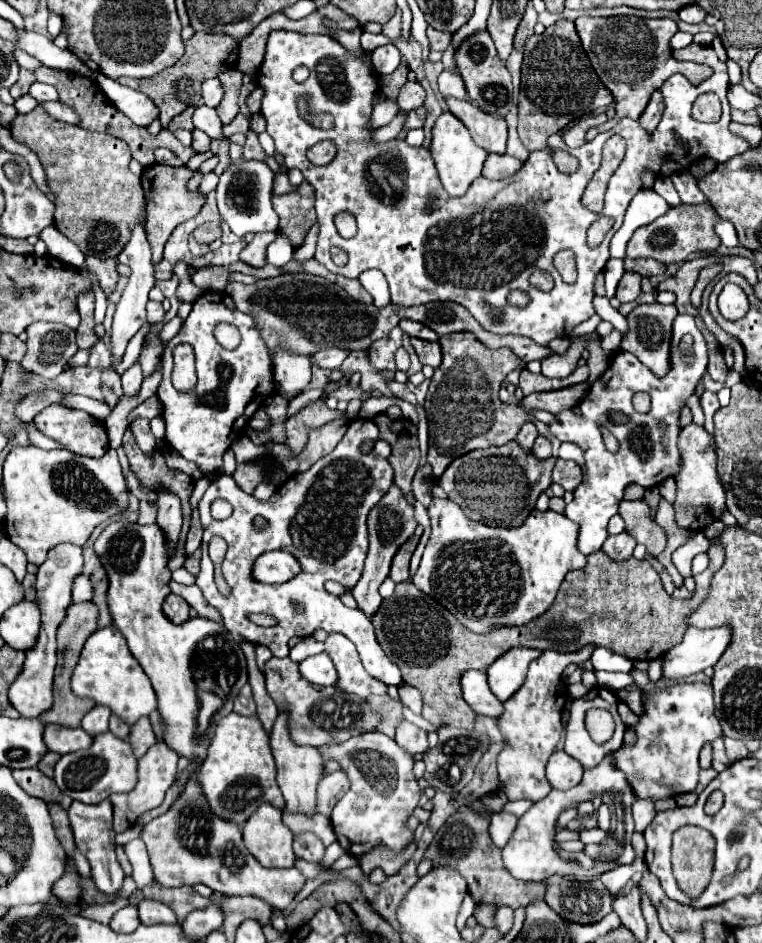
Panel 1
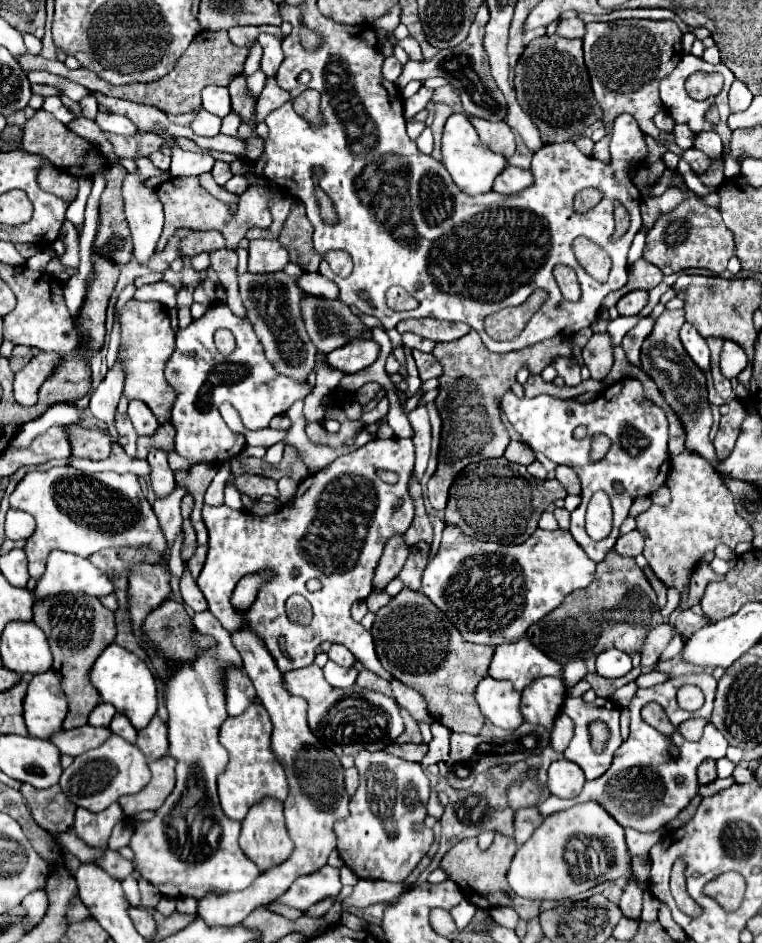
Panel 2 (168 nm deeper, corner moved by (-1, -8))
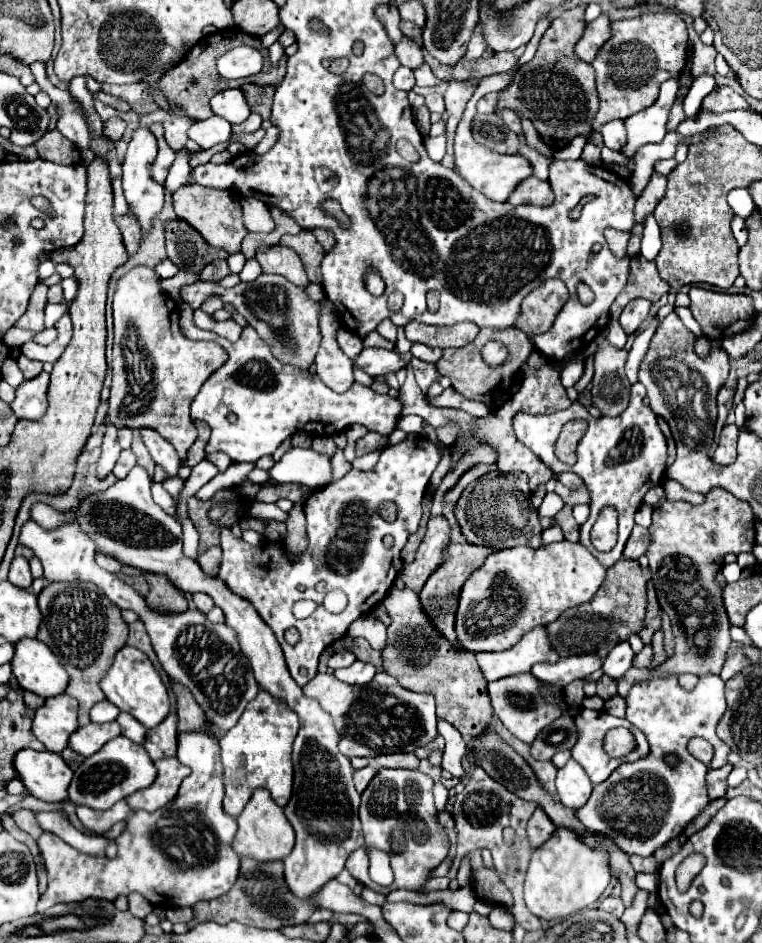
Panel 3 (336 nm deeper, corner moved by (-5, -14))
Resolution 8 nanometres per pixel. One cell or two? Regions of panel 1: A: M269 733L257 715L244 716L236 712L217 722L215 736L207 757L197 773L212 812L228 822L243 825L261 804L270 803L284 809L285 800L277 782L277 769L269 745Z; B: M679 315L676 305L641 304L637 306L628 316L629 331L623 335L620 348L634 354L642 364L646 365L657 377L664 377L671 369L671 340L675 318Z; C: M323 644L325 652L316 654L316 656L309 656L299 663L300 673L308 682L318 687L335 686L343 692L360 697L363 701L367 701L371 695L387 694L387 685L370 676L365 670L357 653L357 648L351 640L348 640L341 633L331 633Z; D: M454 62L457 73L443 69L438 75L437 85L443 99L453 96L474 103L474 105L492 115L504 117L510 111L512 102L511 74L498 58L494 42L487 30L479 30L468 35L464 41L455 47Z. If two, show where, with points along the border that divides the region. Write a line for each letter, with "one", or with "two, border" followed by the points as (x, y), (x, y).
A: one
B: one
C: two, border (325, 651), (333, 663), (338, 676), (335, 685)
D: two, border (456, 73), (463, 81), (463, 86), (469, 100)

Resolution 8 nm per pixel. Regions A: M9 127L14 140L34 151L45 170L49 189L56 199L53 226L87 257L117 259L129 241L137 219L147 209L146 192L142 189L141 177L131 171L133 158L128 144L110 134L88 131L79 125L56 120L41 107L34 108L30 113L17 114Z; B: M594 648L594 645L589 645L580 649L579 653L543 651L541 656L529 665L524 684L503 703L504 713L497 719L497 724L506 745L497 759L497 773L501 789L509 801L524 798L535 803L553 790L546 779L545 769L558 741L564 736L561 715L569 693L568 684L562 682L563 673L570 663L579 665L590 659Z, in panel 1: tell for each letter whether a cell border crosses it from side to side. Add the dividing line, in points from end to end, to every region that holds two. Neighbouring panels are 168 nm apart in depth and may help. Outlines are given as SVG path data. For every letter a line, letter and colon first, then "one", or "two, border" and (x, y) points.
A: one
B: one

